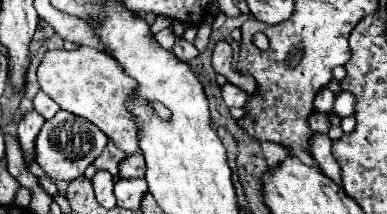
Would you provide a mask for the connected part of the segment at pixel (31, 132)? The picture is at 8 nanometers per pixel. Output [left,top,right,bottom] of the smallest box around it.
[18,110,44,158]

